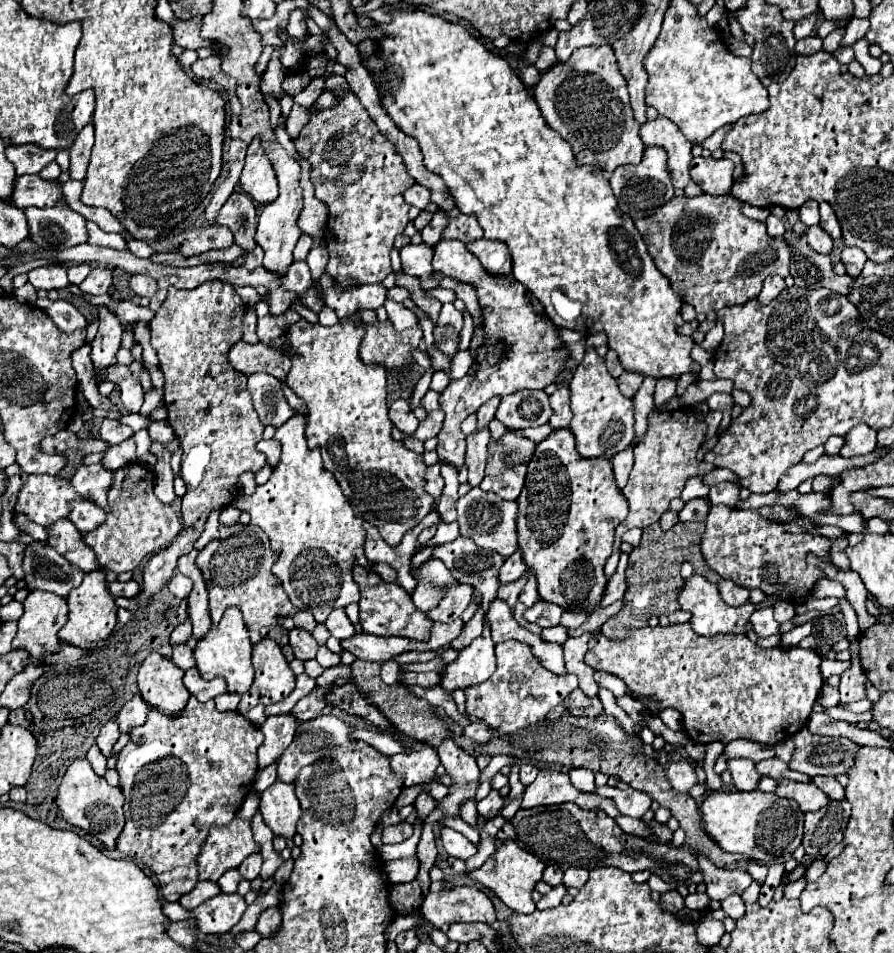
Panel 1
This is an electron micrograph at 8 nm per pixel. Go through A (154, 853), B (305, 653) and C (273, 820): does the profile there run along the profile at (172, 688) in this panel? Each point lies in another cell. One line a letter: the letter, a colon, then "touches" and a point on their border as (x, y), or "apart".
A: touches (171, 714)
B: apart
C: apart

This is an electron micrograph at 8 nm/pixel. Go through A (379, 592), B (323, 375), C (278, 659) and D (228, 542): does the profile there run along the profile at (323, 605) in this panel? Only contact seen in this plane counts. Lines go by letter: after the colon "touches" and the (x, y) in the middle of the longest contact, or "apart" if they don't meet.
A: touches (353, 577)
B: touches (329, 471)
C: apart
D: touches (274, 563)

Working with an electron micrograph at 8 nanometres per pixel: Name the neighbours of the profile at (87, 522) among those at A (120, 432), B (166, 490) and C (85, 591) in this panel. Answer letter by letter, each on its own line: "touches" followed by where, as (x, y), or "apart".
A: apart
B: apart
C: apart

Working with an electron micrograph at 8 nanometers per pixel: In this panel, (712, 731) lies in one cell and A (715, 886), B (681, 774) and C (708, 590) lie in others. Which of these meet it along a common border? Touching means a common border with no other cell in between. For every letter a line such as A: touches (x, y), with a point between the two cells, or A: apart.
A: apart
B: apart
C: touches (715, 633)

